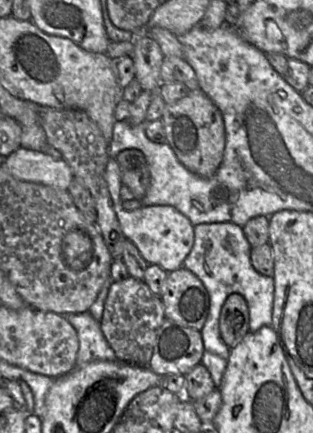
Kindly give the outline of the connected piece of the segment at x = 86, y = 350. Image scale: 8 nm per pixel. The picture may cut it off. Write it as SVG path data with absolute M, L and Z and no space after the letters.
M89 311L63 316L78 334L79 349L76 366L84 366L97 360L115 363L119 361L101 330L100 321L95 320Z

